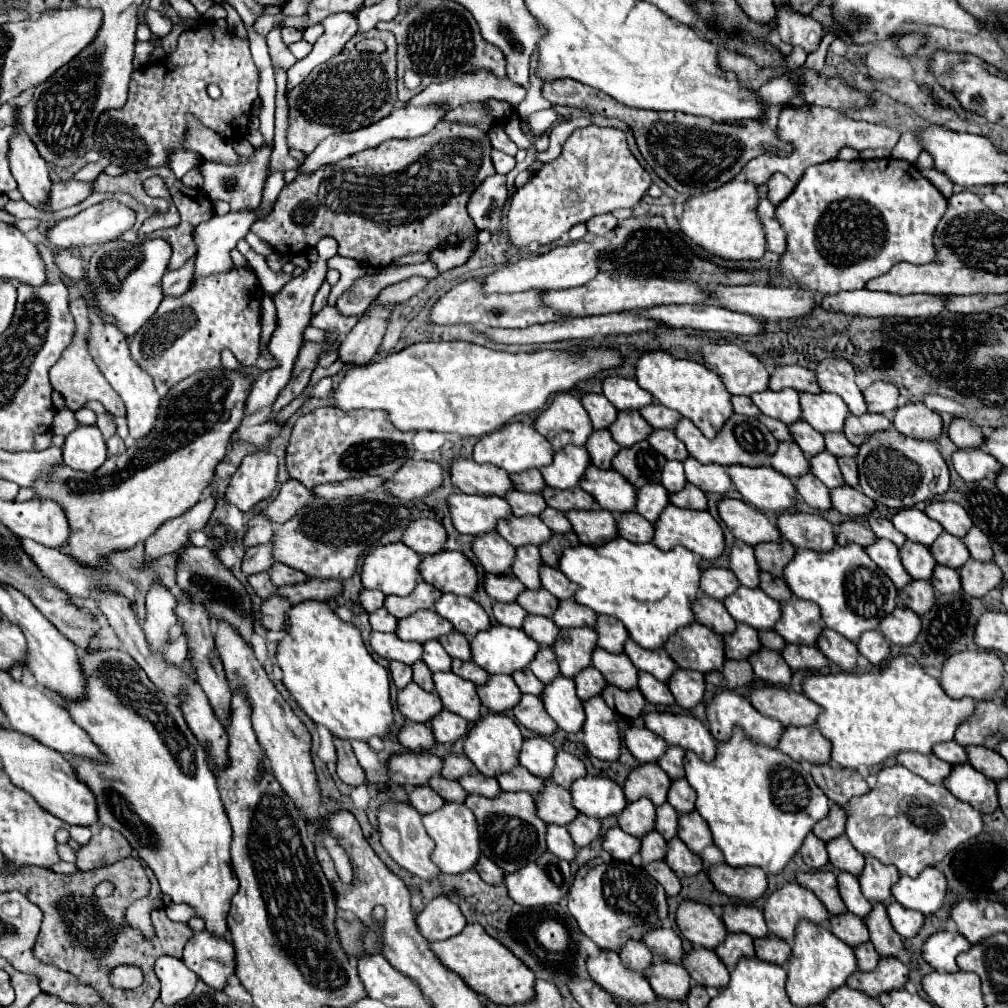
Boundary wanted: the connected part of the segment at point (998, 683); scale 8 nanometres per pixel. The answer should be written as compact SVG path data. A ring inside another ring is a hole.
M961 652L945 660L941 670L941 686L951 698L973 698L973 700L995 700L1003 688L1003 660L995 652Z

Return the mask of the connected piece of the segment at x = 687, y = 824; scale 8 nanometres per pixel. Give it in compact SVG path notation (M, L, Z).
M697 812L679 816L679 838L695 852L701 854L707 846L713 846L713 836L709 836L709 826Z

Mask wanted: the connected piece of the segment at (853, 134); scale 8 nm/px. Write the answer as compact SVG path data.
M811 104L803 106L803 108L785 106L781 110L777 126L779 126L779 130L777 130L779 140L785 140L793 146L791 156L789 158L755 158L755 160L751 160L741 172L747 182L765 184L769 180L769 176L775 172L781 172L781 174L789 176L793 182L797 182L809 166L837 158L837 152L841 146L851 146L855 150L885 148L891 152L901 136L897 130L891 130L891 128L885 128L879 124L859 122L859 120L853 120L833 108L821 108L821 106L811 106Z

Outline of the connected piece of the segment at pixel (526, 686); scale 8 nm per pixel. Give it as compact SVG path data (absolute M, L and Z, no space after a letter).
M529 670L515 672L513 680L521 688L523 694L537 694L537 696L541 696L541 690L545 690L545 684L541 680L537 680Z

